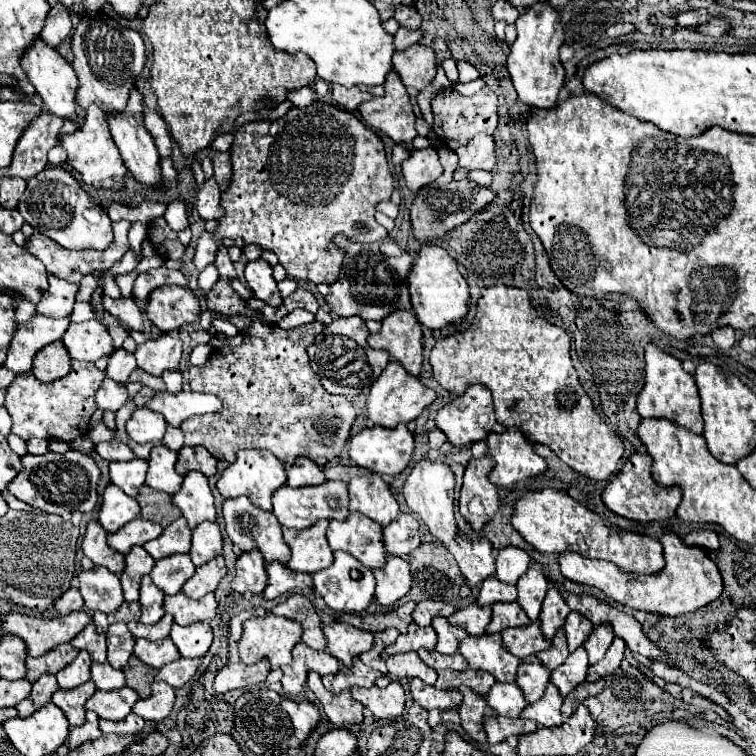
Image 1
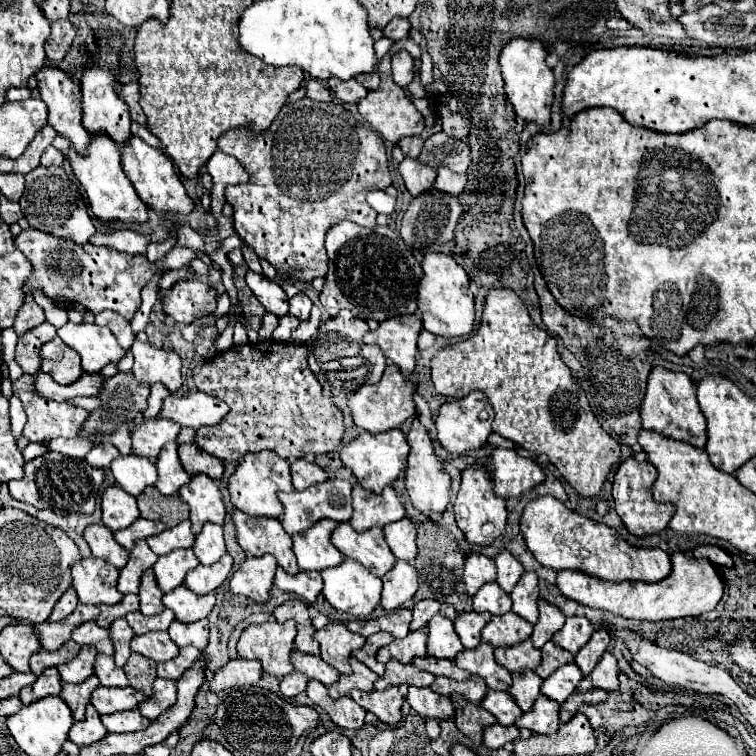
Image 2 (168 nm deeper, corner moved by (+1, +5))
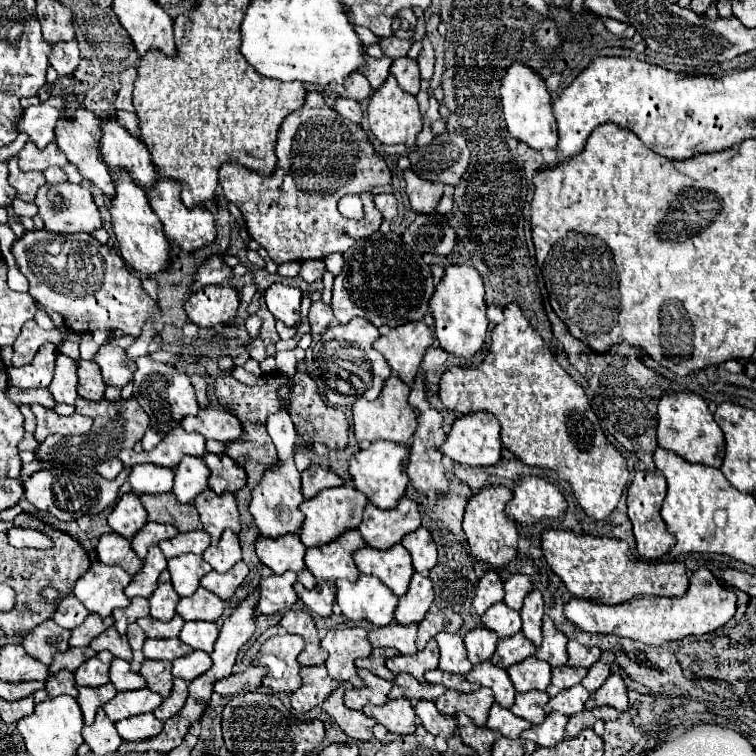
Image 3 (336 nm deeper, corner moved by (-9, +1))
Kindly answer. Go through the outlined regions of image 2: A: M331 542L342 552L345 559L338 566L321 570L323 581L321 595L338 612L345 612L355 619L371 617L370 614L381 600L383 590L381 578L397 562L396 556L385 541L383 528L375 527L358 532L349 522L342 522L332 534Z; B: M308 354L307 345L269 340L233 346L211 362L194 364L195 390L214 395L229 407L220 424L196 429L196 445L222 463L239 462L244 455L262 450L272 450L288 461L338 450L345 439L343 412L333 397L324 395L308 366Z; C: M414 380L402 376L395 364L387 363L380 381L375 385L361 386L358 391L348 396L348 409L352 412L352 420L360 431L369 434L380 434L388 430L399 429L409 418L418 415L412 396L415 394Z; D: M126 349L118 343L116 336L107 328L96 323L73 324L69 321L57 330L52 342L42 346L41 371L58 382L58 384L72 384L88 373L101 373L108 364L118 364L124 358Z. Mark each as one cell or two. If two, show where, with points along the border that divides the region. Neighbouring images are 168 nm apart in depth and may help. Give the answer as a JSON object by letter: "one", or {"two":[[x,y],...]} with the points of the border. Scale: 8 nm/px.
{"A":{"two":[[345,558],[355,559],[380,578]]},"B":"one","C":"one","D":{"two":[[57,334],[79,356],[80,365],[85,371]]}}

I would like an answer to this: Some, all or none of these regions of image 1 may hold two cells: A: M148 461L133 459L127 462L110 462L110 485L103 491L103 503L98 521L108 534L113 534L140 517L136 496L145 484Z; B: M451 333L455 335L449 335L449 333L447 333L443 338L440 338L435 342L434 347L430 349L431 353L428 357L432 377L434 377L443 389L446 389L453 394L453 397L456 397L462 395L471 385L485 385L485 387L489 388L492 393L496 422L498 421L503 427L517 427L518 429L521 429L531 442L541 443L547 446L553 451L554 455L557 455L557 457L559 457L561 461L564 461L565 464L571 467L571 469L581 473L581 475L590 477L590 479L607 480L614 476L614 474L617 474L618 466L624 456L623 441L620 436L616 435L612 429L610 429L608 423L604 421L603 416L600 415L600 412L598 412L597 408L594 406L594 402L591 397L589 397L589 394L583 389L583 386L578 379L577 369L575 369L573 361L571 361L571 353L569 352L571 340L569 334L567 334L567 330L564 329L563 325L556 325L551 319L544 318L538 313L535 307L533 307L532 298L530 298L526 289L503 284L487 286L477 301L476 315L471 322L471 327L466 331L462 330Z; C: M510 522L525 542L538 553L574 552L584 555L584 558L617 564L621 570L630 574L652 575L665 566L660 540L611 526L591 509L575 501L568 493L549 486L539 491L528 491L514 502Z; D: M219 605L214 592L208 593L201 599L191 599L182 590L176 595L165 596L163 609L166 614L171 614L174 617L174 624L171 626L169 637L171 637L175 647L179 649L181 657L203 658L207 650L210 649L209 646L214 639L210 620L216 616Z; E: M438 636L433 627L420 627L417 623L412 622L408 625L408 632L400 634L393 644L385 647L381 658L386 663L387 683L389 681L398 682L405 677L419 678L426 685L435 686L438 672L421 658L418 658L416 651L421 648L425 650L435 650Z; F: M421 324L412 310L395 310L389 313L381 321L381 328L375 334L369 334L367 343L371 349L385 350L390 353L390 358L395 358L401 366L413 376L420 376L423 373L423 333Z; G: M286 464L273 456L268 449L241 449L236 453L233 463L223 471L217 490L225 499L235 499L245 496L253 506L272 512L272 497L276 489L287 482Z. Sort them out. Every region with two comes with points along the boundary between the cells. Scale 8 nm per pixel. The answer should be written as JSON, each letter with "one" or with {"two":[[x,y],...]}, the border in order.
{"A":{"two":[[110,484],[115,484],[135,498]]},"B":"one","C":"one","D":{"two":[[209,622],[206,620],[196,620],[183,625],[174,623]]},"E":{"two":[[415,652],[413,650],[397,652],[390,654],[384,660]]},"F":"one","G":"one"}

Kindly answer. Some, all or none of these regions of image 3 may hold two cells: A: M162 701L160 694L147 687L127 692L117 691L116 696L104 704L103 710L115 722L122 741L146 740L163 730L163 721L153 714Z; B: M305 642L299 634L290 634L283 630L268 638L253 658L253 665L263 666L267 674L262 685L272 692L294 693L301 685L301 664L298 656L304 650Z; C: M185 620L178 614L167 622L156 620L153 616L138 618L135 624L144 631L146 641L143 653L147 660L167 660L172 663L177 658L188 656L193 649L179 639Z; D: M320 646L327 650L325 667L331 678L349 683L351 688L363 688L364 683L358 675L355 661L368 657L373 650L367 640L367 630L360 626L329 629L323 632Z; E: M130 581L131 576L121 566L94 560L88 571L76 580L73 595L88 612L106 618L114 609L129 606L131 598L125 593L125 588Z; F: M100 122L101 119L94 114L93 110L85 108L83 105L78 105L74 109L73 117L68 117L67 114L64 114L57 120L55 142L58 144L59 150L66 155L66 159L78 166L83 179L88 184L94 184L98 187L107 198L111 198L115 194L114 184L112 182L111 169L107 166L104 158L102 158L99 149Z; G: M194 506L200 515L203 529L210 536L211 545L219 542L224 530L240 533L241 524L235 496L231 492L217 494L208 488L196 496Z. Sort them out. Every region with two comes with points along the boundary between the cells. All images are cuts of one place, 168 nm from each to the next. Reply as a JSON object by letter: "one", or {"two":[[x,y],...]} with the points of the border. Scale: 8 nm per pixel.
{"A":{"two":[[152,713],[144,712],[131,715],[115,722]]},"B":"one","C":{"two":[[178,638],[162,638],[147,639]]},"D":"one","E":"one","F":"one","G":"one"}

